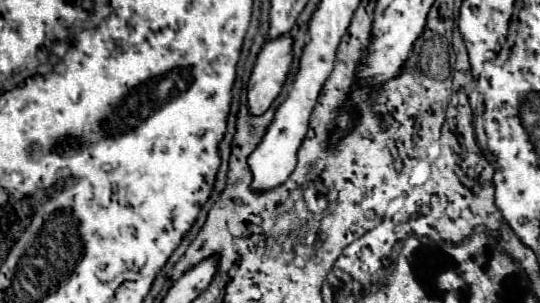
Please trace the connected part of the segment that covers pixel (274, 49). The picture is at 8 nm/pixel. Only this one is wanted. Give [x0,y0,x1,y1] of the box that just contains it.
[247,33,293,113]

